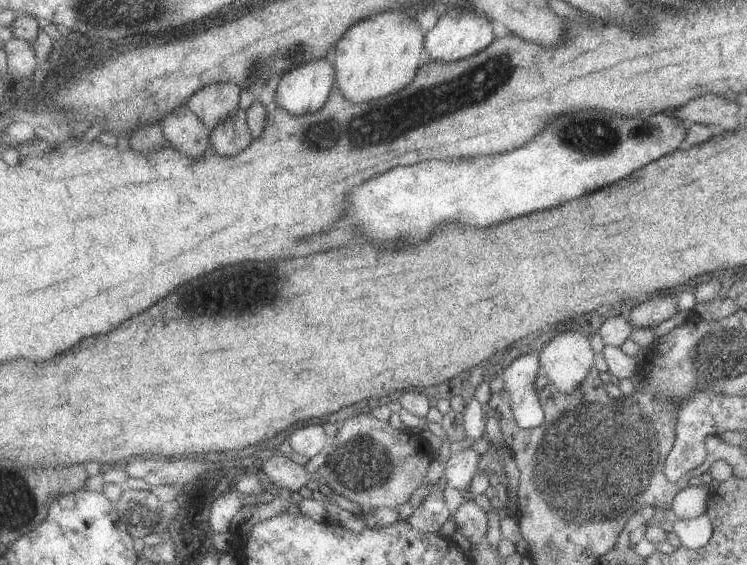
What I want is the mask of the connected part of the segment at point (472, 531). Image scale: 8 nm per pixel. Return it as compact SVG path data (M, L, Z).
M467 500L453 514L453 520L469 540L479 543L488 536L488 516L480 504Z

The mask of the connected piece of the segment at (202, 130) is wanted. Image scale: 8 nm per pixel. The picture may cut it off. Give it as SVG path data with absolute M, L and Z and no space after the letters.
M188 105L168 114L163 125L170 142L191 156L204 156L213 144L212 131Z

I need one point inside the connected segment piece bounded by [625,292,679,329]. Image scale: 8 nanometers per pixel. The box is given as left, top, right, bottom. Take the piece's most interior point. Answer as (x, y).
(650, 314)

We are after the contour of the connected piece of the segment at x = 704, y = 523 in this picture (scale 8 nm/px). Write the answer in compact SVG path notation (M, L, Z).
M709 513L701 514L695 519L681 519L674 521L674 531L682 545L688 549L699 549L710 542L713 535L713 524Z

